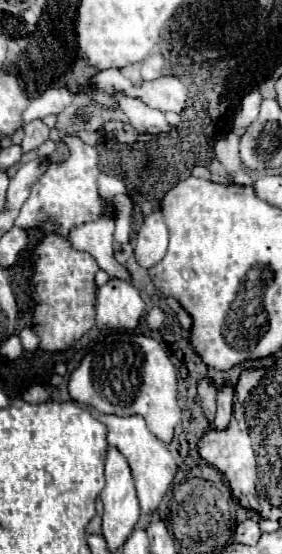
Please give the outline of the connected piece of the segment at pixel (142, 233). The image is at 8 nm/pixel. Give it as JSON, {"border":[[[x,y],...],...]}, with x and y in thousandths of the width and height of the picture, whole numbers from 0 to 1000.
{"border":[[[564,379],[535,383],[500,404],[479,433],[479,466],[493,480],[535,484],[592,455],[592,408]]]}

